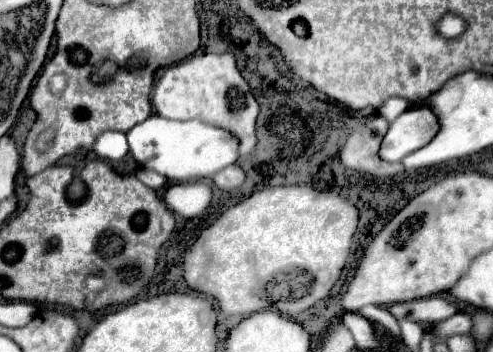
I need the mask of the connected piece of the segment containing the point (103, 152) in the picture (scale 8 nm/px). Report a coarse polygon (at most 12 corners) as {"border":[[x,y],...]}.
{"border":[[104,131],[92,151],[100,159],[124,161],[126,133]]}

